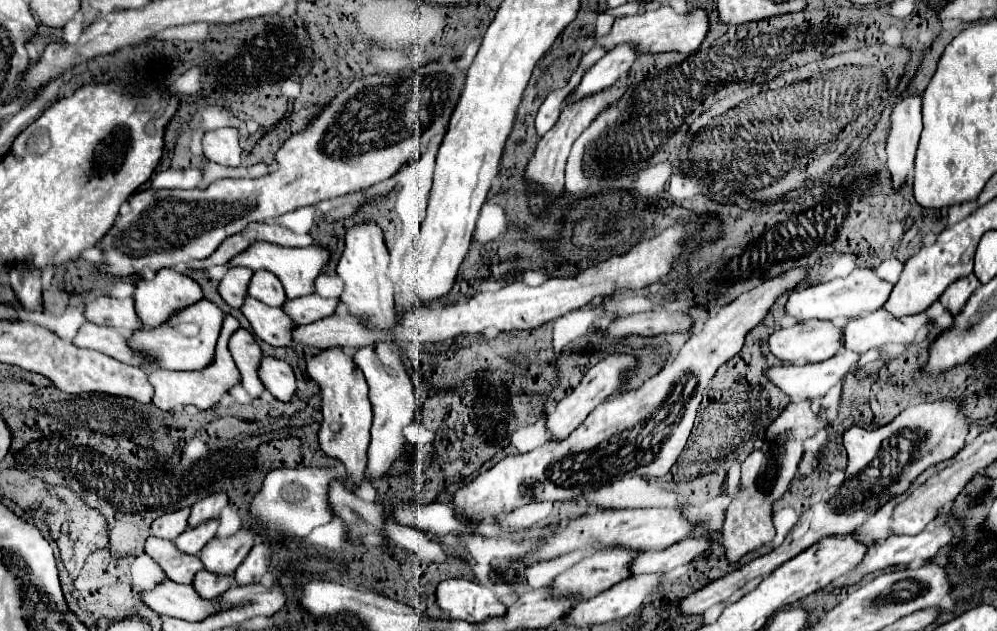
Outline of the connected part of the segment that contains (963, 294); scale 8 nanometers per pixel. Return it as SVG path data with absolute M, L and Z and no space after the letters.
M972 273L972 275L968 275L966 279L954 281L954 283L942 293L940 303L942 303L952 315L958 315L958 313L964 309L966 301L972 297L972 293L974 293L978 287L980 287L980 283L978 283L978 279L974 279L974 273Z

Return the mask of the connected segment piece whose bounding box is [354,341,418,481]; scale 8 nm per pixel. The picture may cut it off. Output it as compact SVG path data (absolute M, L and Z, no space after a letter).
M390 341L378 343L374 347L362 347L354 353L356 367L364 373L368 383L368 397L374 409L374 423L372 423L372 441L368 447L368 463L364 471L364 479L372 481L374 477L384 475L390 465L402 455L402 445L406 443L402 429L416 421L418 415L418 401L414 381L402 365L398 347Z

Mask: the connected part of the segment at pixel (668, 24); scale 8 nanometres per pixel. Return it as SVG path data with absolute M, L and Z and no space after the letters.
M648 7L644 13L632 17L620 17L614 21L610 35L596 39L596 45L604 45L606 49L616 47L618 43L634 43L638 53L664 53L664 51L680 51L680 53L694 53L710 31L708 13L702 7L694 7L688 13L680 15L672 7Z

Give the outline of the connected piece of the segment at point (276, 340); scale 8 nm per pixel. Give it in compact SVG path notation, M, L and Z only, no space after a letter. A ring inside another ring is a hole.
M246 297L242 313L250 321L252 331L258 339L272 347L292 347L292 331L298 325L282 309L268 307L252 297Z

